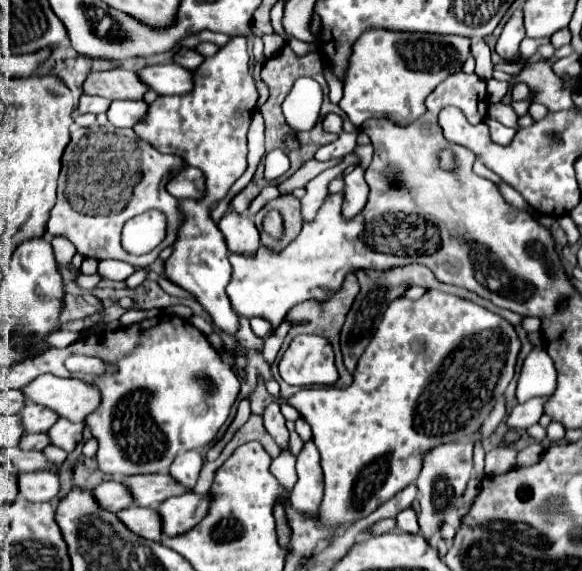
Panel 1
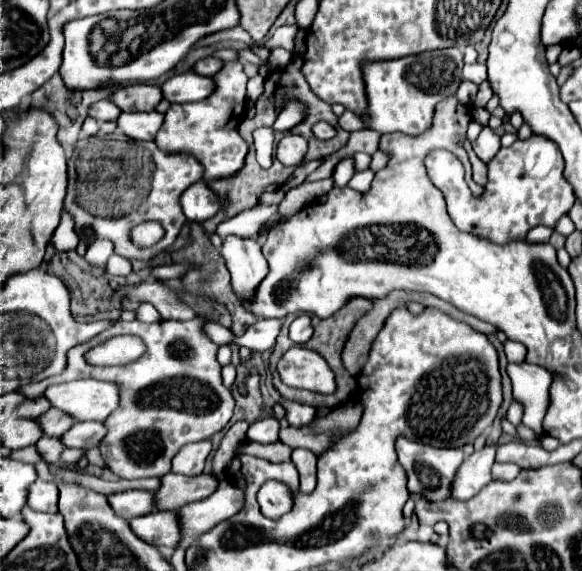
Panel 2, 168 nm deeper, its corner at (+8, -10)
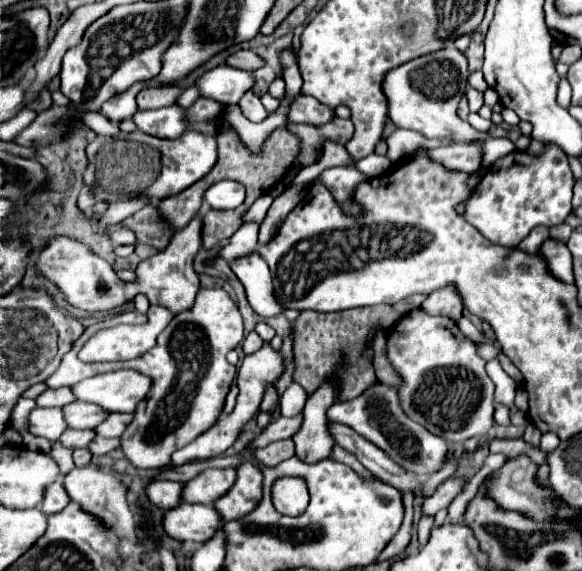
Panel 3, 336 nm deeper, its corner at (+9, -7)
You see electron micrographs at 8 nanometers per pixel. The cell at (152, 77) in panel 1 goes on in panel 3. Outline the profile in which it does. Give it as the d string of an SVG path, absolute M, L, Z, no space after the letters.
M221 65L207 71L203 77L197 79L197 87L201 97L215 99L223 105L239 103L239 99L255 87L257 79L251 71L243 71L231 65Z

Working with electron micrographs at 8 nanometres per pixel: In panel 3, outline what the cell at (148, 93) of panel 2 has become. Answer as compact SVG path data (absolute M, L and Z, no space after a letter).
M173 85L173 87L153 87L153 89L147 89L147 91L139 93L137 105L139 105L139 109L169 107L179 99L181 93L183 93L183 89L177 87L177 85Z

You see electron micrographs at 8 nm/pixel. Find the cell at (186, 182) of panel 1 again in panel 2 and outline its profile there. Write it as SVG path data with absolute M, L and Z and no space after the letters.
M194 182L180 194L180 206L190 222L204 222L222 208L222 200L204 182Z

